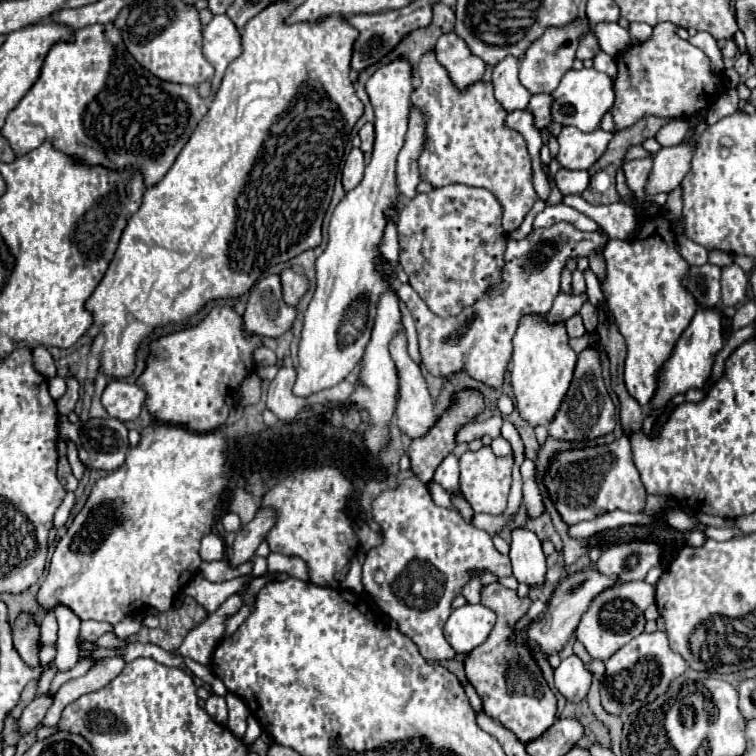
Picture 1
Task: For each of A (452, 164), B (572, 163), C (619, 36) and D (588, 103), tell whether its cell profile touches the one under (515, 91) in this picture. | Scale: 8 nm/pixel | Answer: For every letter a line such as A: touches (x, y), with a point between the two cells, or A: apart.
A: touches (496, 98)
B: apart
C: apart
D: apart

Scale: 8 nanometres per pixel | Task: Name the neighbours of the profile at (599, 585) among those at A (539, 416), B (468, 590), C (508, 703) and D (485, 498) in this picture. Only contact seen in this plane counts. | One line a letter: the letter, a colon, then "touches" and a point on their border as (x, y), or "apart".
A: apart
B: apart
C: touches (529, 642)
D: apart

